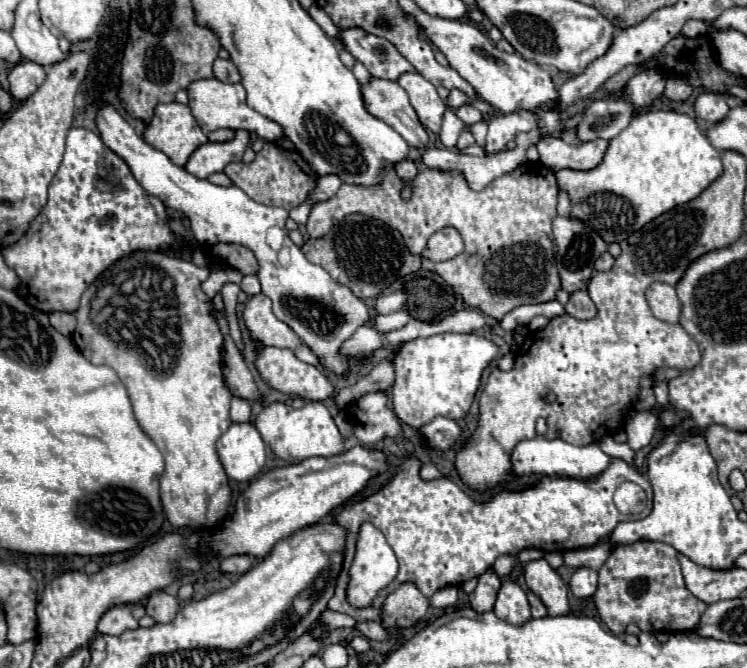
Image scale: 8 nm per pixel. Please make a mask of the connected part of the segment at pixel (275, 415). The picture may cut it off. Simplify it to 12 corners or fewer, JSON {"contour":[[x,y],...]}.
{"contour":[[270,403],[254,425],[286,463],[344,453],[330,411]]}

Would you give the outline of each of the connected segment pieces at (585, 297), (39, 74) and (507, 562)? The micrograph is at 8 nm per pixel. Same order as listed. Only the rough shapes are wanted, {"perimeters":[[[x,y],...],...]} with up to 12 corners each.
{"perimeters":[[[588,291],[570,295],[566,313],[576,319],[592,319],[596,305]],[[22,61],[8,73],[10,93],[26,101],[46,79],[44,67]],[[512,555],[496,559],[492,565],[500,579],[508,577],[516,565],[516,557]]]}

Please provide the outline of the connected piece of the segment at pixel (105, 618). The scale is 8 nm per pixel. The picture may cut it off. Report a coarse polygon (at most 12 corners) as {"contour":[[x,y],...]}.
{"contour":[[112,605],[100,619],[98,631],[120,635],[138,628],[128,605]]}

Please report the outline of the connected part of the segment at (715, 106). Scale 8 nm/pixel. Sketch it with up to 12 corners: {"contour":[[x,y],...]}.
{"contour":[[700,93],[694,111],[708,123],[718,123],[730,107],[722,93]]}

